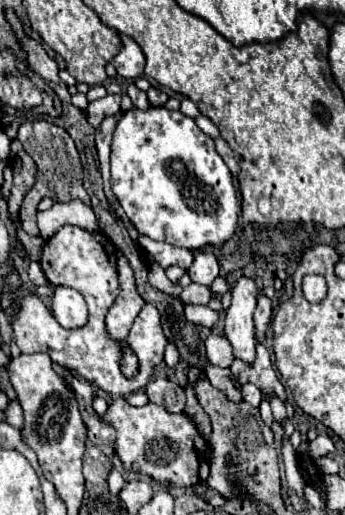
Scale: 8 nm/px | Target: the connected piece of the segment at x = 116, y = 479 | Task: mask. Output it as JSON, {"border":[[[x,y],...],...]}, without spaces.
{"border":[[[116,467],[110,471],[108,485],[110,485],[110,493],[112,493],[112,495],[118,495],[118,493],[120,493],[120,489],[124,487],[124,479],[122,479],[122,475],[120,475],[120,471],[118,471]]]}

